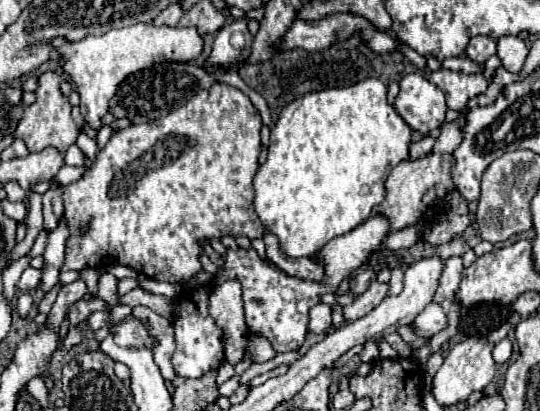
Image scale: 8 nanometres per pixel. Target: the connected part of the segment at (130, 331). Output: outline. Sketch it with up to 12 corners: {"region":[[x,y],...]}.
{"region":[[128,315],[110,327],[116,345],[152,349],[150,327]]}

